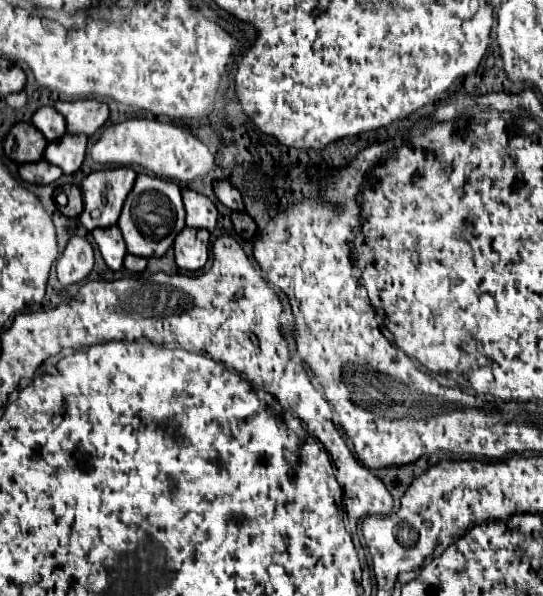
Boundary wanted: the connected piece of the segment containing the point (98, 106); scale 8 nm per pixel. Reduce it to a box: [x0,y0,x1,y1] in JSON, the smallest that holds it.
[54,100,108,136]

